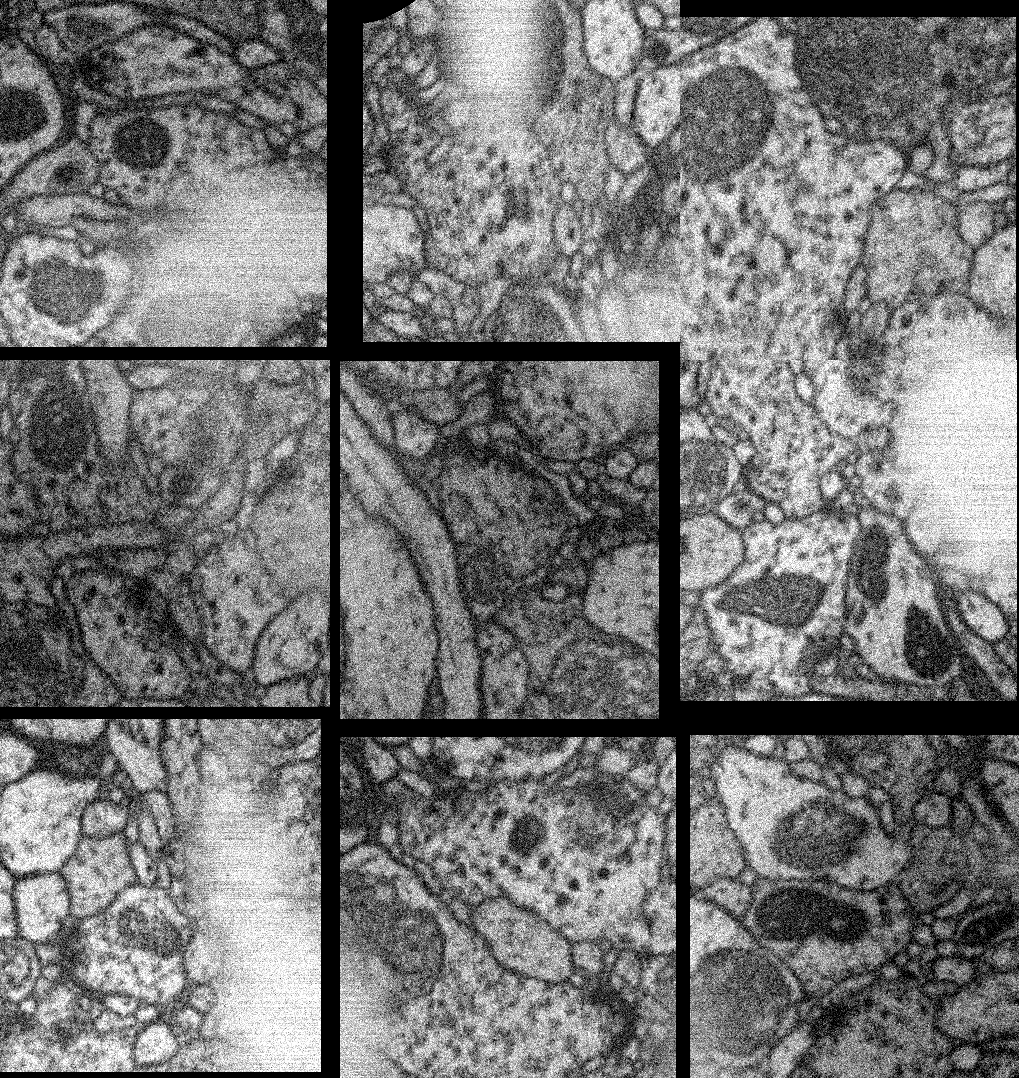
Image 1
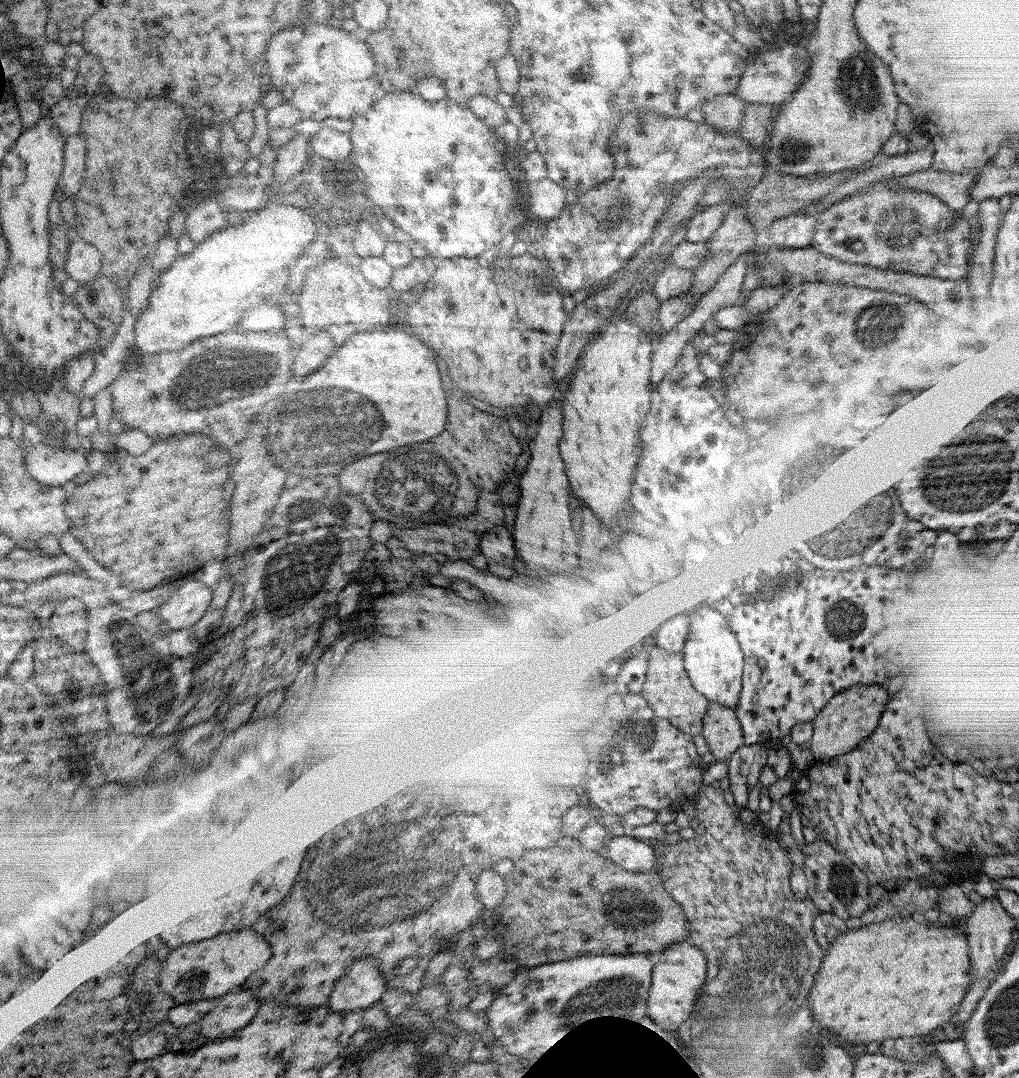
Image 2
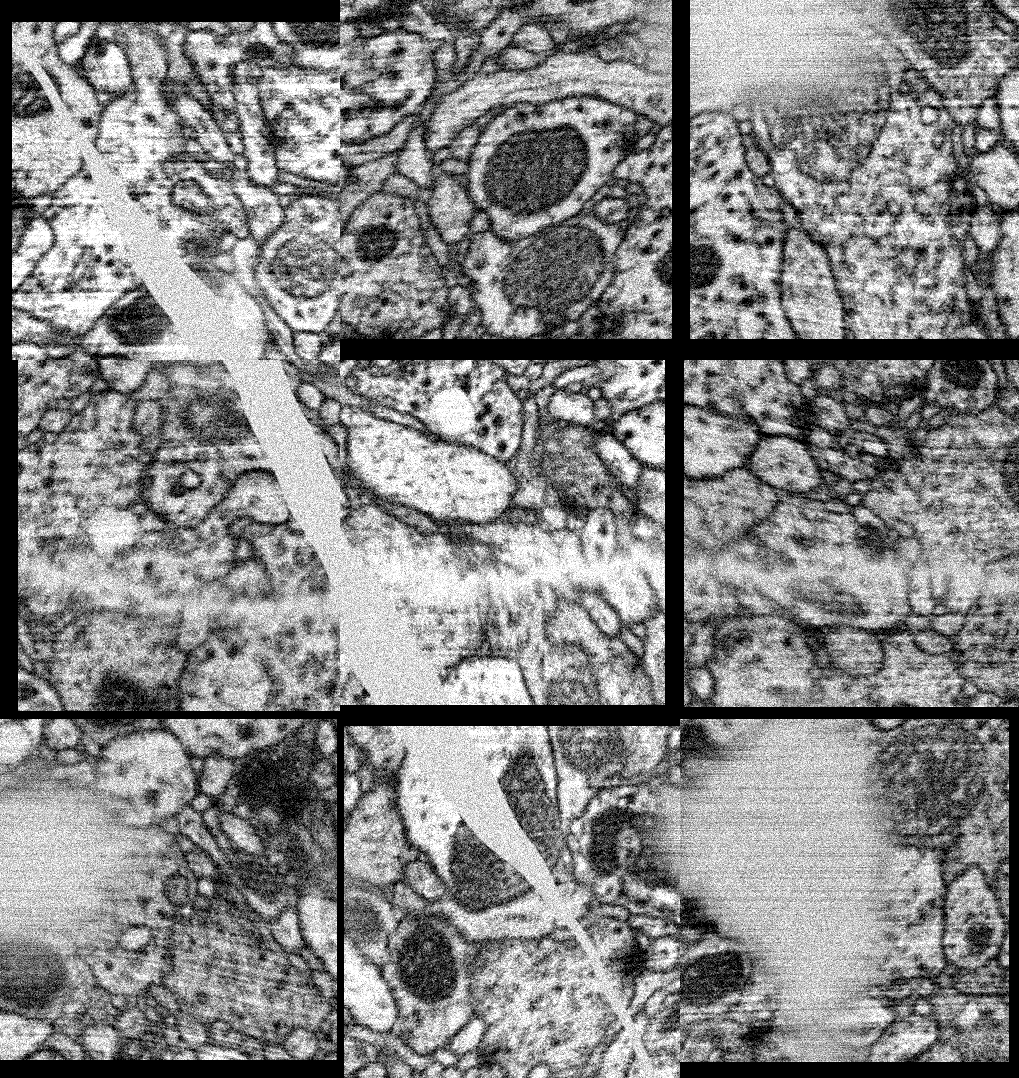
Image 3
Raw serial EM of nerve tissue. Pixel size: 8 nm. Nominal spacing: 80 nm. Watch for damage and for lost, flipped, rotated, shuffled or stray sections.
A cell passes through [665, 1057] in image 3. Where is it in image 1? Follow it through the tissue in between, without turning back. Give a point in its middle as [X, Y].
[280, 369]

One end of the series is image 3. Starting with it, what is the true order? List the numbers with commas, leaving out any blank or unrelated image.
3, 2, 1

